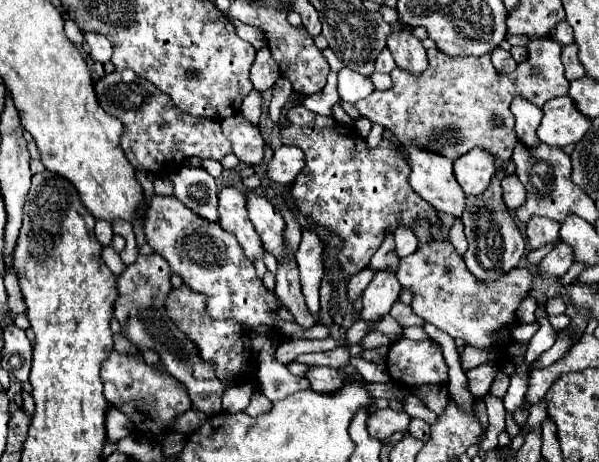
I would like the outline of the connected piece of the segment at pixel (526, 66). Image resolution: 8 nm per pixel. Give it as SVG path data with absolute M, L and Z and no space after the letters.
M532 37L530 39L530 55L524 63L518 64L510 74L501 74L490 63L490 55L484 57L448 57L438 49L428 49L428 69L424 73L408 73L406 69L394 67L390 73L394 87L388 91L374 91L370 97L360 99L354 107L362 117L368 117L372 123L378 123L390 129L400 141L414 139L420 147L440 153L442 151L470 151L474 147L482 147L496 155L500 161L508 161L512 157L512 149L516 145L514 131L514 115L510 113L510 101L514 95L522 95L530 99L534 105L542 107L548 99L568 93L568 79L564 77L562 65L562 45L548 37Z

